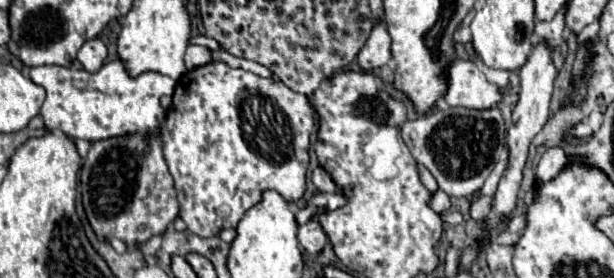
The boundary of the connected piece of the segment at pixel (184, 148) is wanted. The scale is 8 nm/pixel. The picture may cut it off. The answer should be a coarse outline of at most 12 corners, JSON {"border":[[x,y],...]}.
{"border":[[212,61],[162,133],[180,217],[236,227],[306,191],[314,109]]}

